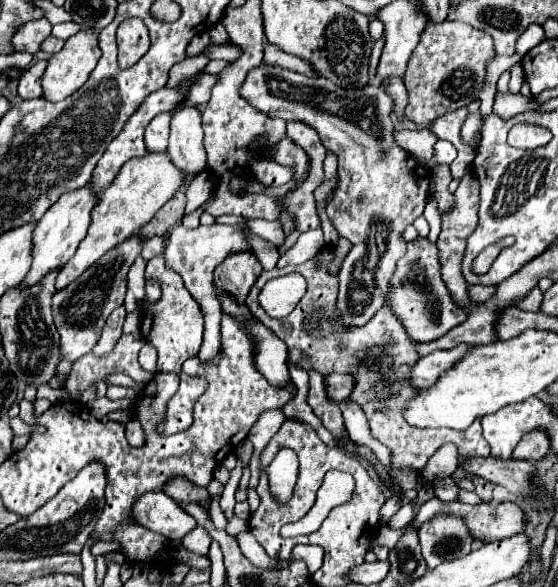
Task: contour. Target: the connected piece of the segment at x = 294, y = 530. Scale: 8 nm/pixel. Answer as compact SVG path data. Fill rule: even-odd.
M328 471L322 487L318 489L316 503L312 505L312 509L300 521L284 525L280 535L289 538L314 533L336 505L342 505L350 499L352 487L354 487L352 475L340 473L340 471Z

